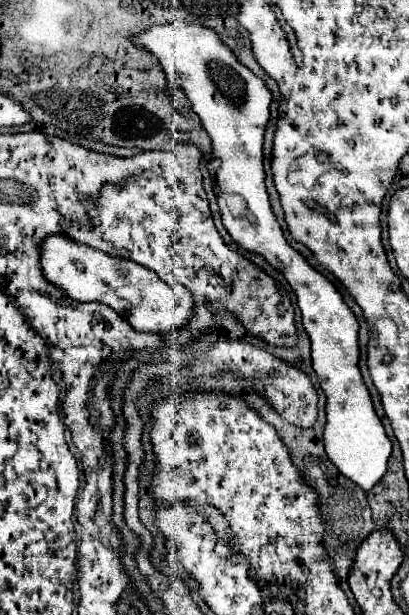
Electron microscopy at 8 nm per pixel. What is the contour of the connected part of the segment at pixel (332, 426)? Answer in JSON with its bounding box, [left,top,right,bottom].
[131,20,391,490]

